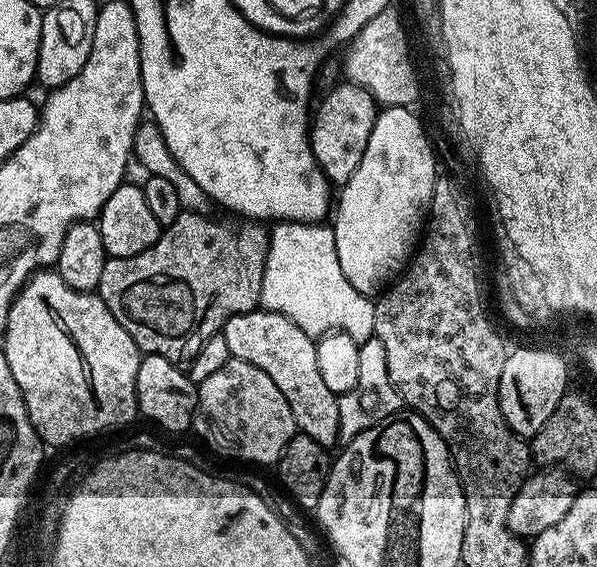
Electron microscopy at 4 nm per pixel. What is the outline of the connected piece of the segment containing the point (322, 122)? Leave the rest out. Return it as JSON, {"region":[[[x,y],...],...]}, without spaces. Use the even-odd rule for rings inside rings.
{"region":[[[347,82],[337,83],[323,95],[324,101],[317,112],[315,109],[310,124],[312,153],[329,185],[343,186],[350,182],[354,170],[358,170],[358,162],[362,162],[362,154],[366,154],[366,142],[370,142],[370,130],[374,130],[378,105],[365,88]]]}

